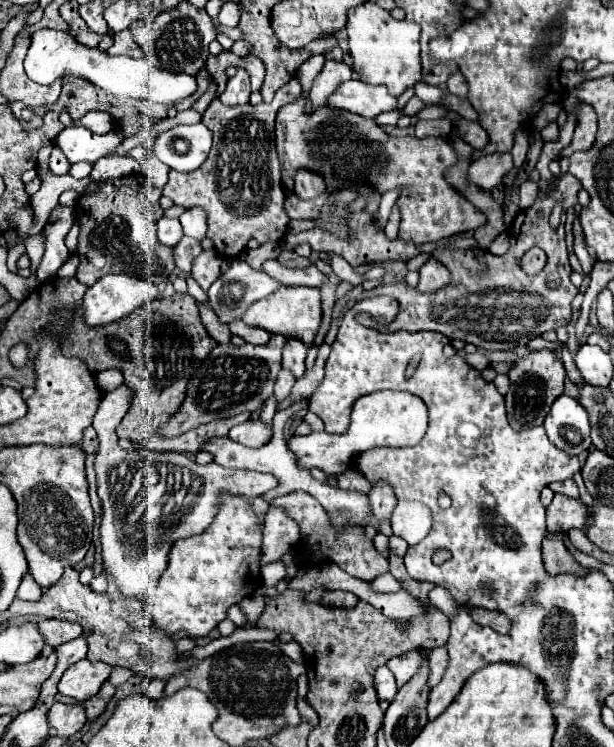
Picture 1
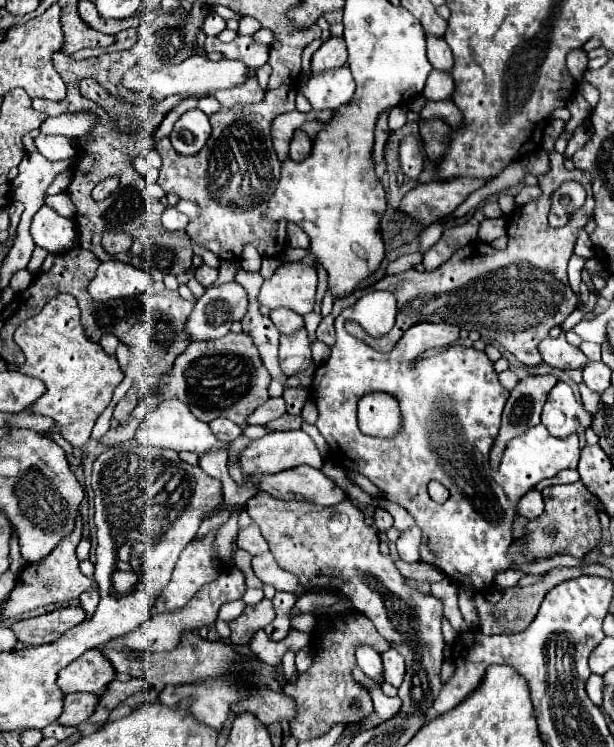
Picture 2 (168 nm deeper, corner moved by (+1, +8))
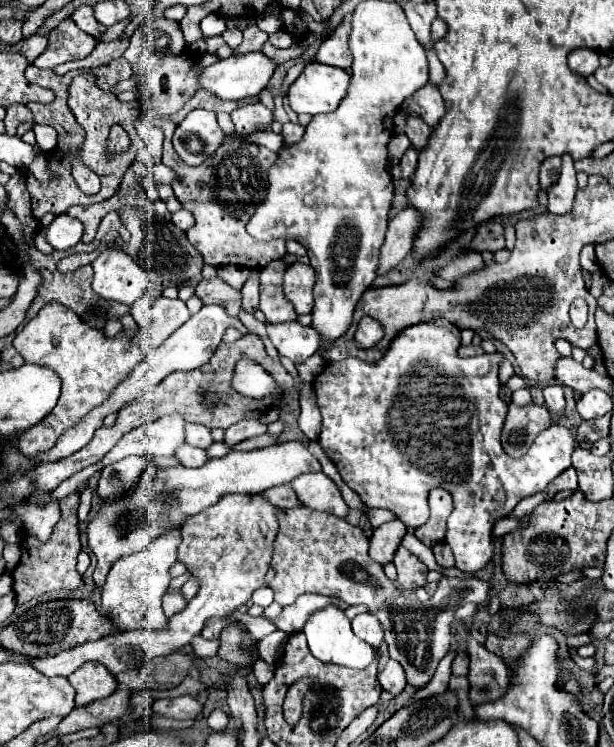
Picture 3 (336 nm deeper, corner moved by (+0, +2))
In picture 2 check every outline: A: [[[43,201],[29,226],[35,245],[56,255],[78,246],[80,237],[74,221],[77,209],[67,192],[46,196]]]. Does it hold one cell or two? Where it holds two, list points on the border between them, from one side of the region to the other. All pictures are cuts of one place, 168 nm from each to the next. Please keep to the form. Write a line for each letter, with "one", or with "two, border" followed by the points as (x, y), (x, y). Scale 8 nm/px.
A: two, border (44, 205), (48, 205), (60, 215), (70, 217), (73, 220)

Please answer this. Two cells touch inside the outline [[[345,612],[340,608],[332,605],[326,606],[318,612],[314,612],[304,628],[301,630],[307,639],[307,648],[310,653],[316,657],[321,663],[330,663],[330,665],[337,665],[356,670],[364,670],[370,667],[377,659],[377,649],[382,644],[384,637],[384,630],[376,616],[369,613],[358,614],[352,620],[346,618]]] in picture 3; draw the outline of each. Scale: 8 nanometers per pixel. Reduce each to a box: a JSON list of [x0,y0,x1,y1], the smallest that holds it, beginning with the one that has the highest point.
[[301,605,377,670],[351,613,384,650]]

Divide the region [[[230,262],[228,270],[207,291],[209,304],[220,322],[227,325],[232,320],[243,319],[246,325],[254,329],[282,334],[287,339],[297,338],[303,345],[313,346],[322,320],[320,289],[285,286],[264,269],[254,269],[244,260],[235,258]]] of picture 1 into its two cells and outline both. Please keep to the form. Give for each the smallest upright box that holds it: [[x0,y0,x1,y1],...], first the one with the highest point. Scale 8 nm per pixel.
[[207,258,283,325],[241,286,322,345]]

